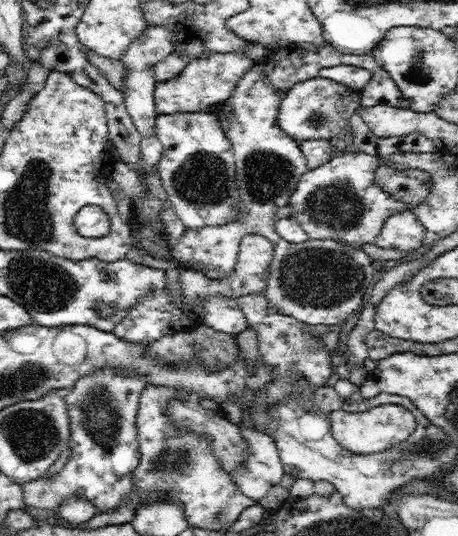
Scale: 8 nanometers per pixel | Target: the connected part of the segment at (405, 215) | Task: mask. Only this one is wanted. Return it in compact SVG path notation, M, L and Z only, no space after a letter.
M405 211L390 216L382 226L375 244L384 249L414 251L422 245L426 228L416 218L414 212Z

